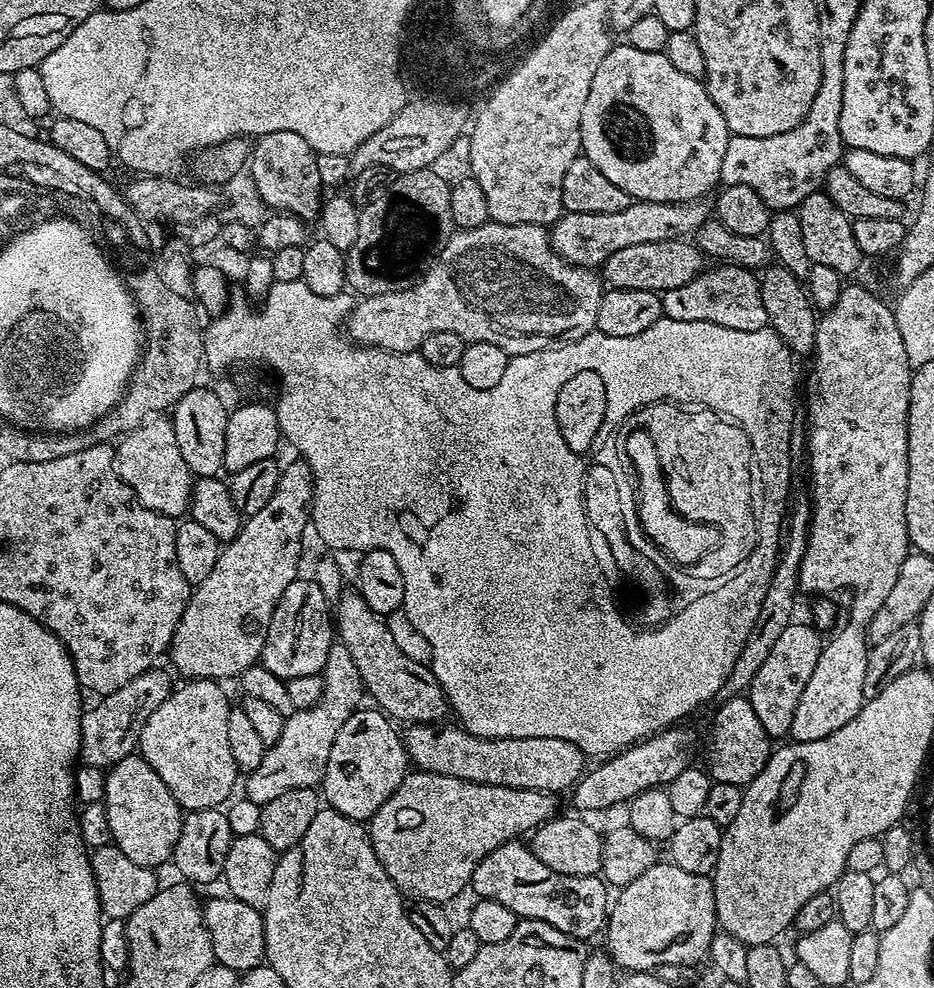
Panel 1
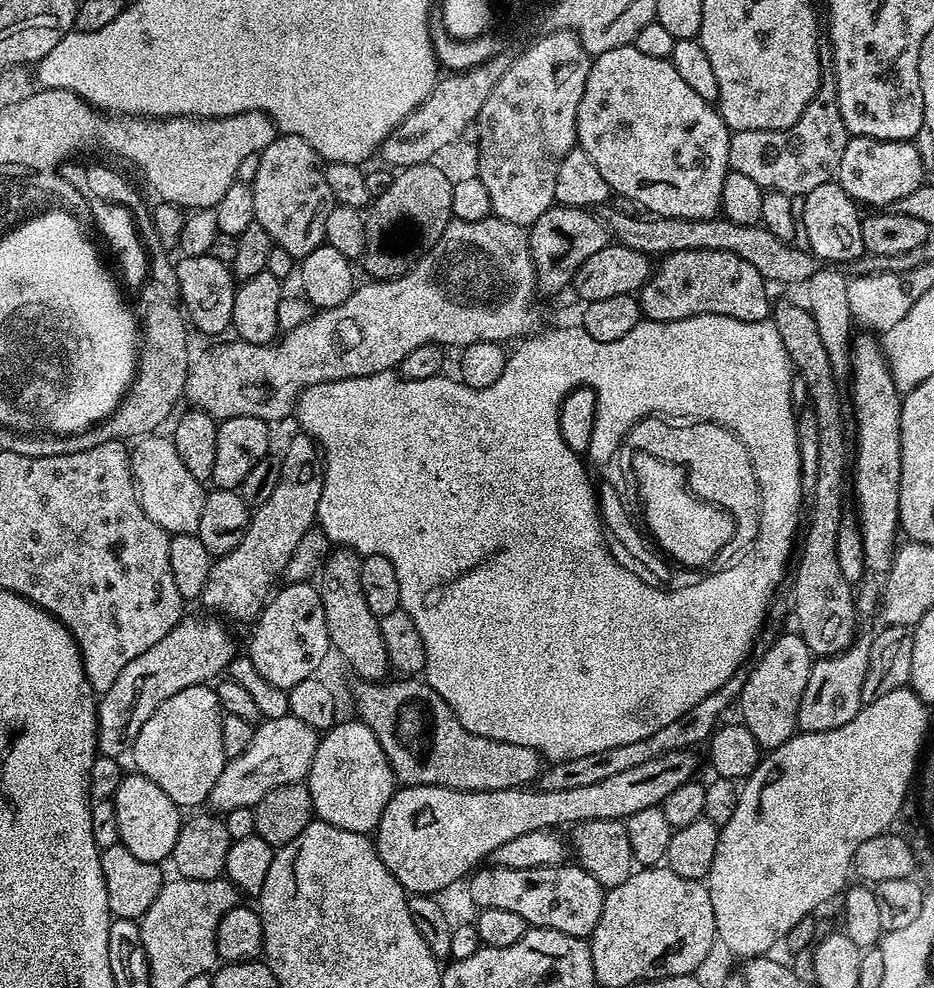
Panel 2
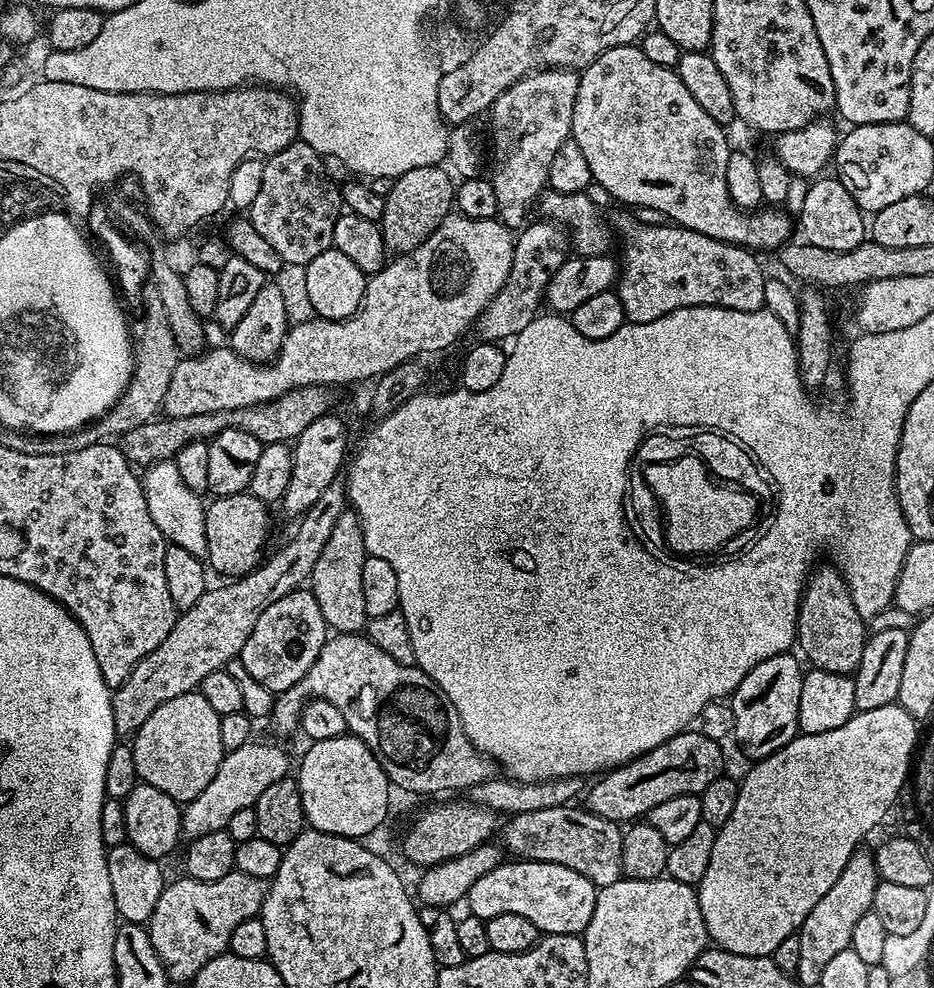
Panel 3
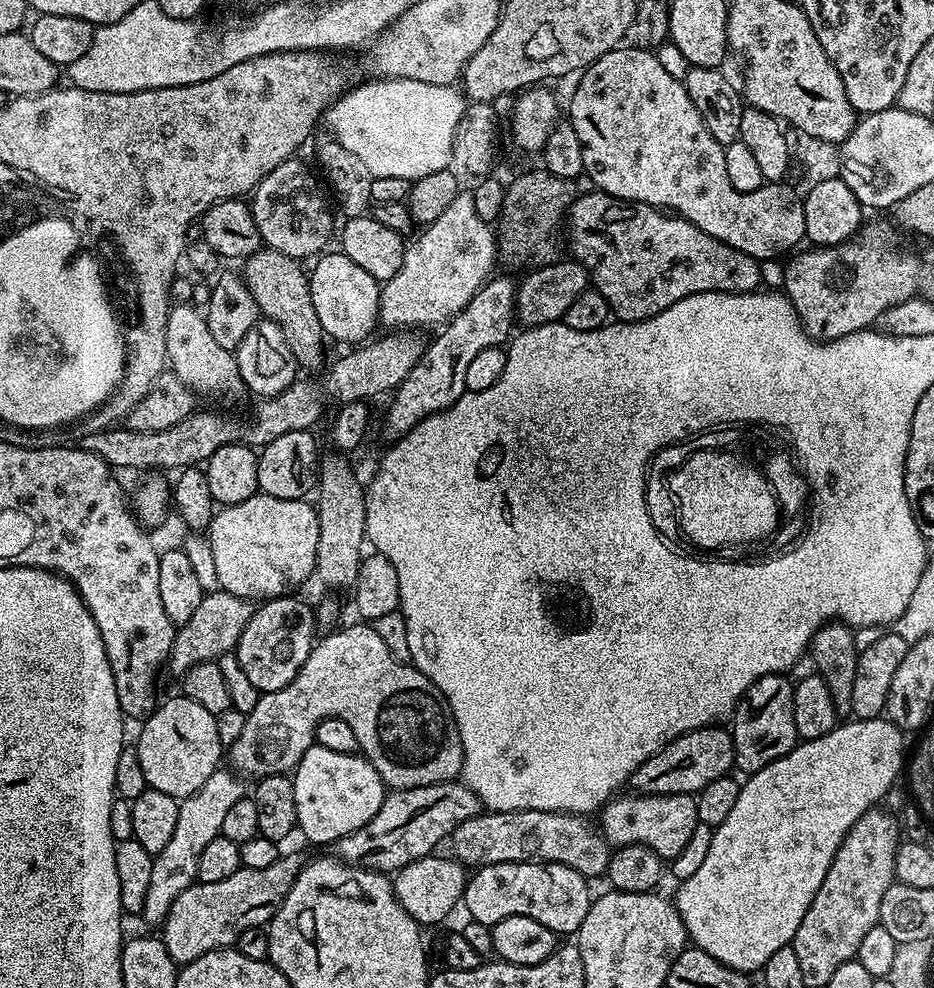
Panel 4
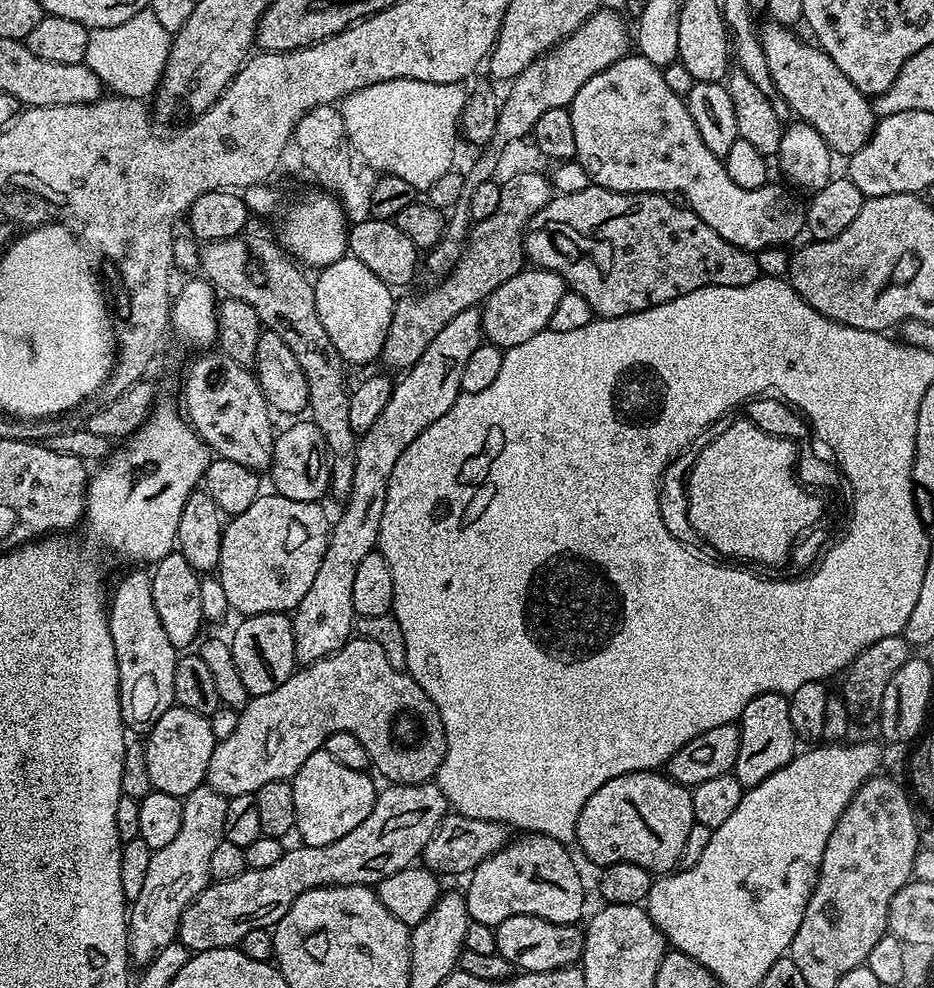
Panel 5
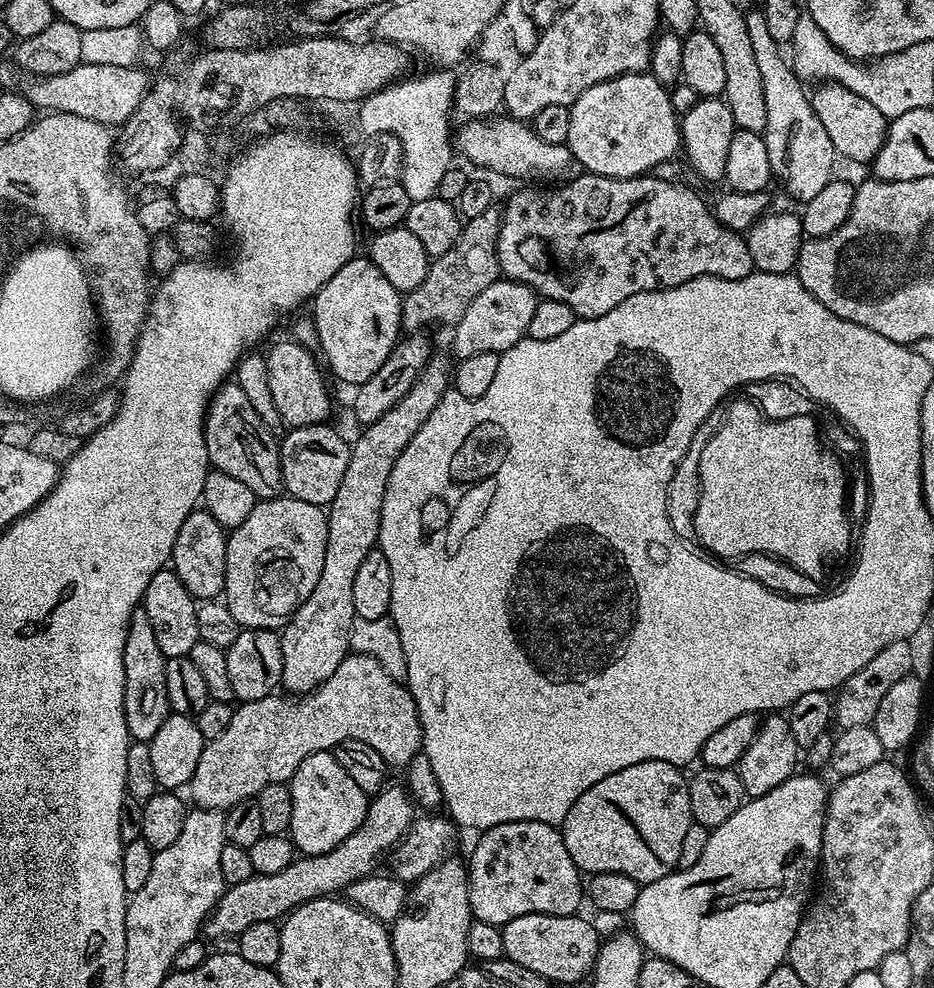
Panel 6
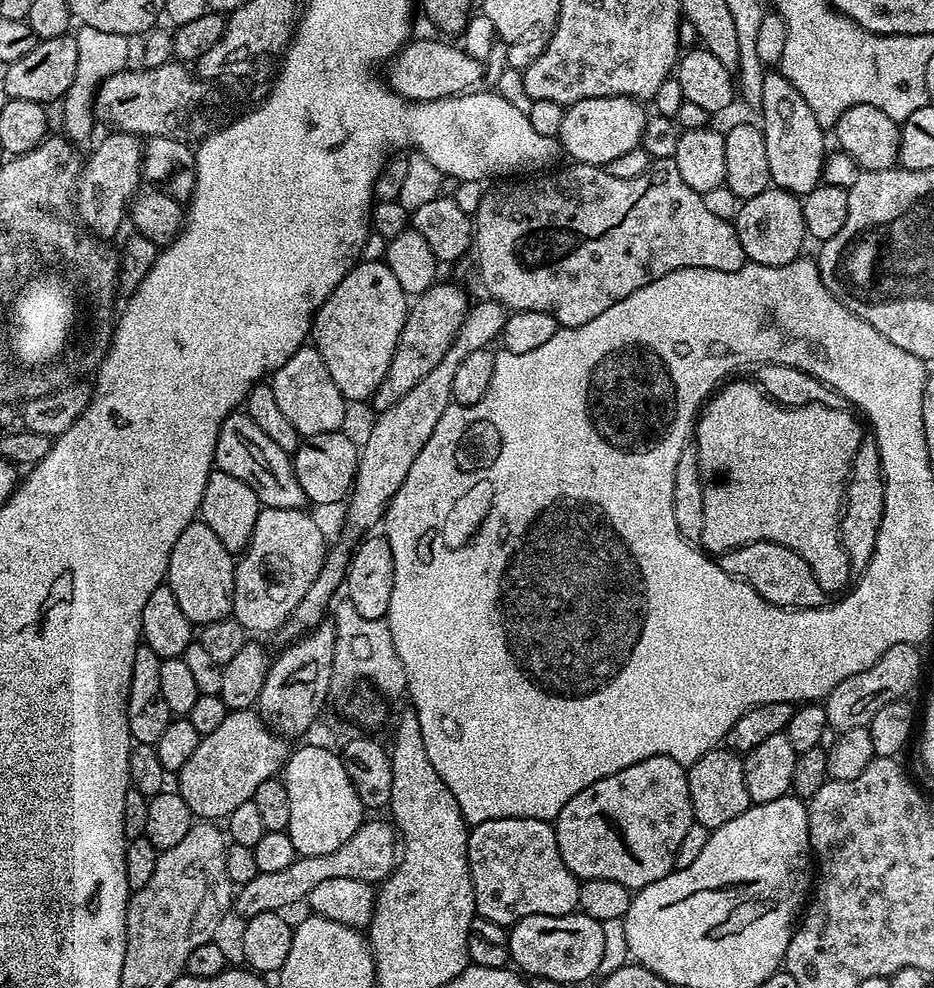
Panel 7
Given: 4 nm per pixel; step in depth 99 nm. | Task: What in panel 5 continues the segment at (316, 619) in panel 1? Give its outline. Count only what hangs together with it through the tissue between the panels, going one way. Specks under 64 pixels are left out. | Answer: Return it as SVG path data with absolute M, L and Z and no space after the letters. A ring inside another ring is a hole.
M271 612L245 616L239 622L236 633L230 636L234 666L238 666L249 697L270 694L270 690L282 686L298 667L292 617L287 612Z

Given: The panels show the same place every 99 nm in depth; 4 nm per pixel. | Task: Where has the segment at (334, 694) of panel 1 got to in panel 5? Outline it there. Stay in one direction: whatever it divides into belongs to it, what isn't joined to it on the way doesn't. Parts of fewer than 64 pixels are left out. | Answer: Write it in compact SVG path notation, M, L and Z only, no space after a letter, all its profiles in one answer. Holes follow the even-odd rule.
M207 786L195 788L184 800L182 826L178 829L177 836L166 846L153 851L150 867L146 870L146 882L142 885L138 898L131 901L128 914L128 958L133 965L147 966L158 954L158 950L174 943L180 931L182 914L194 902L194 898L208 887L212 880L210 857L214 854L214 849L218 847L218 842L224 838L228 801L229 797L218 794Z

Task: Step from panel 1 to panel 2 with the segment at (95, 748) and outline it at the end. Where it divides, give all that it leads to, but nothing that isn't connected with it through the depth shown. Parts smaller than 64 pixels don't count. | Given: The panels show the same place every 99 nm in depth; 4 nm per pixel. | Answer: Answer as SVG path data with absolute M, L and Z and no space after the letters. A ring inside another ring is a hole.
M185 615L174 630L162 638L162 642L154 642L146 654L138 654L138 658L134 658L134 662L130 662L130 666L118 674L118 682L114 682L114 686L99 697L96 709L96 746L99 755L120 758L123 752L124 755L131 753L138 730L142 730L146 718L150 718L150 714L154 714L154 710L158 710L166 698L174 698L174 694L186 690L186 686L215 681L238 655L238 648L228 633L229 625L215 615L203 615Z

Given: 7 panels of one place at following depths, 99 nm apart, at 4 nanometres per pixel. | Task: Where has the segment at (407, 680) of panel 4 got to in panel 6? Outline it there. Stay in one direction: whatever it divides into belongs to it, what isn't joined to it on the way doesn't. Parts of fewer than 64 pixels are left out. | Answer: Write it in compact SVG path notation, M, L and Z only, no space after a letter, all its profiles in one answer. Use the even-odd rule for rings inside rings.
M361 652L349 654L338 670L313 692L303 694L273 694L266 698L243 701L233 711L230 726L218 738L207 741L194 769L190 785L191 803L197 808L226 810L243 800L251 800L267 784L283 784L291 781L293 774L310 754L334 750L342 742L357 740L374 746L378 754L390 766L406 766L421 755L424 731L412 693L401 681L390 678L386 670L372 656Z

